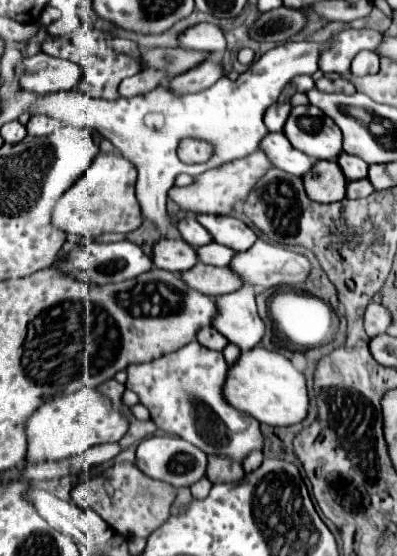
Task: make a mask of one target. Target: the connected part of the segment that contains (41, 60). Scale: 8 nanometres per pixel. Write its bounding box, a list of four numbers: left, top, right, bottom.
[20,52,82,92]

